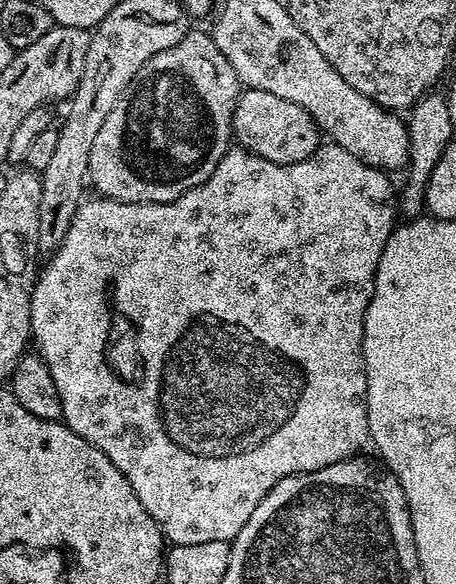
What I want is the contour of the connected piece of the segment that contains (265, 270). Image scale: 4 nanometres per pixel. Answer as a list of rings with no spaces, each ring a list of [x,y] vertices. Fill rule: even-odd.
[[[333,143],[319,144],[318,150],[308,159],[300,163],[272,163],[260,155],[251,153],[248,149],[231,147],[227,149],[224,159],[216,163],[216,171],[204,183],[192,187],[187,193],[179,195],[175,201],[168,203],[124,203],[123,201],[111,201],[109,199],[94,199],[98,201],[83,200],[78,206],[76,215],[68,227],[68,235],[64,235],[64,243],[55,253],[49,254],[50,261],[41,266],[38,280],[34,282],[34,290],[30,296],[30,336],[33,348],[38,356],[48,363],[48,371],[52,371],[52,383],[56,383],[56,391],[60,391],[60,403],[62,404],[62,421],[76,435],[80,435],[85,441],[90,441],[97,449],[104,451],[108,459],[128,479],[132,491],[136,491],[136,499],[140,499],[142,508],[147,515],[158,524],[163,538],[170,545],[187,545],[188,543],[216,543],[217,541],[233,542],[238,532],[248,523],[252,511],[280,483],[280,479],[291,477],[297,473],[311,473],[320,471],[320,467],[328,467],[332,463],[348,461],[359,456],[358,453],[370,441],[370,428],[368,427],[368,407],[366,406],[366,364],[362,358],[362,336],[364,335],[364,319],[368,311],[368,303],[372,299],[374,290],[374,276],[376,267],[380,263],[380,255],[386,246],[386,240],[394,230],[396,224],[396,189],[390,186],[390,181],[385,172],[364,164],[356,156],[349,154],[344,147]]]

